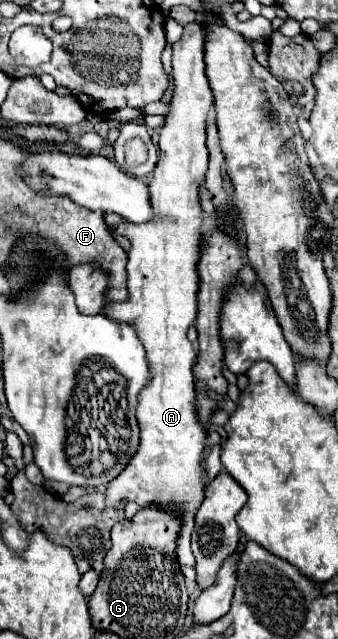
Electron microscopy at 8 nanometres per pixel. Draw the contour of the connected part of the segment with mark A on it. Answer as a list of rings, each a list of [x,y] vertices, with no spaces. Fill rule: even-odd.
[[[200,21],[188,23],[184,27],[182,39],[174,43],[174,55],[172,55],[172,77],[174,77],[174,95],[172,95],[172,107],[166,115],[166,123],[160,133],[160,159],[154,171],[154,179],[150,183],[150,195],[152,195],[152,209],[160,219],[154,219],[152,223],[128,223],[124,221],[116,233],[124,235],[132,241],[132,247],[128,251],[128,291],[130,299],[126,302],[110,302],[104,307],[104,315],[116,321],[130,321],[136,325],[140,341],[144,343],[150,371],[152,371],[152,383],[140,391],[140,403],[138,403],[138,423],[140,423],[140,447],[136,457],[128,463],[124,473],[120,473],[112,483],[108,483],[106,489],[106,503],[108,507],[118,507],[122,501],[136,501],[138,507],[146,505],[160,505],[160,507],[184,507],[184,531],[180,531],[180,547],[178,547],[178,559],[180,567],[184,571],[184,577],[188,583],[196,581],[196,559],[190,551],[190,533],[194,527],[194,513],[198,505],[204,499],[204,455],[206,455],[206,431],[196,419],[194,411],[194,377],[192,377],[192,365],[196,359],[196,351],[192,343],[186,339],[188,327],[196,319],[196,291],[198,291],[198,279],[196,279],[196,247],[200,245],[200,231],[202,225],[202,207],[198,199],[198,183],[204,177],[208,169],[208,149],[206,149],[206,115],[210,113],[214,105],[214,97],[208,85],[206,77],[206,63],[204,63],[204,43],[206,43],[206,25]]]

